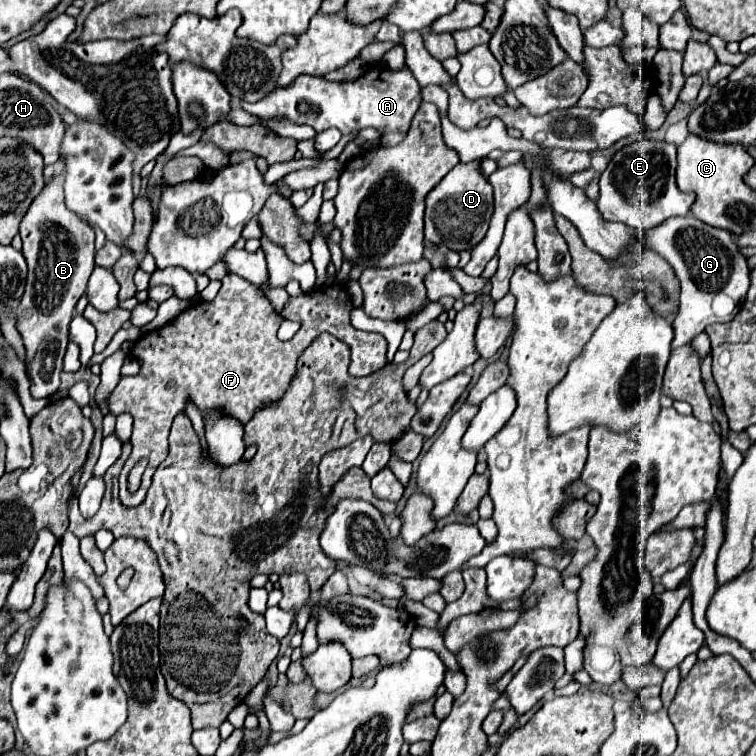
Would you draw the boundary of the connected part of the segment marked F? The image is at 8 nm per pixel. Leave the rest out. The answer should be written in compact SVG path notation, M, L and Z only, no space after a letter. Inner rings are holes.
M227 274L222 279L222 289L214 301L196 301L172 323L138 339L132 355L142 363L140 373L121 376L112 395L108 409L114 415L128 411L134 417L132 455L120 473L120 501L124 505L140 505L150 487L156 467L168 454L168 434L172 419L184 411L186 397L190 397L200 411L210 407L224 407L228 415L238 419L252 419L252 415L268 401L280 399L290 379L296 373L298 355L320 335L332 333L350 345L352 363L350 375L364 377L384 367L386 339L380 333L364 333L352 327L350 311L352 301L343 283L333 283L310 291L308 295L292 297L284 309L284 317L298 321L302 327L290 341L276 337L276 315L270 301L258 293L258 287L245 279ZM148 459L138 491L128 491L128 471L140 461Z

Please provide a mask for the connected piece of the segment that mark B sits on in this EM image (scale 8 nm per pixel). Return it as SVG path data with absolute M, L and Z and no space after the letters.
M64 171L54 175L32 201L32 207L20 223L24 257L28 263L28 281L22 301L16 309L18 331L28 351L30 393L34 399L46 399L58 391L62 359L68 345L68 325L74 317L78 299L86 293L86 283L94 269L94 229L84 223L64 203Z

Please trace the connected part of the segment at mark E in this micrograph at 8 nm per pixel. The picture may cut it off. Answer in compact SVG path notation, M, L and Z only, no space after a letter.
M638 139L634 143L624 145L620 151L614 153L610 159L606 171L600 175L600 199L598 199L598 209L604 219L608 221L620 221L630 227L636 227L640 231L652 229L666 221L668 217L674 215L686 215L690 211L690 205L694 203L692 193L682 193L676 187L676 145L666 143L666 141L650 141L650 139Z

